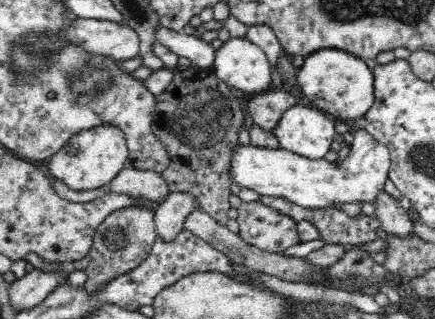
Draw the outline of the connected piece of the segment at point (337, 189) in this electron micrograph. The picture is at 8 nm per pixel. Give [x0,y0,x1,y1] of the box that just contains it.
[229,130,390,209]

